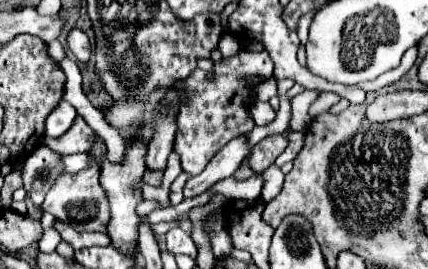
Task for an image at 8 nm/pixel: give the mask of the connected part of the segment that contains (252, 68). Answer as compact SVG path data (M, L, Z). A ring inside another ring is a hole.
M263 49L261 53L249 53L241 51L239 55L231 59L223 59L221 63L215 63L213 67L215 79L209 81L207 75L201 69L195 69L185 81L179 81L179 85L187 85L191 95L187 97L187 103L181 105L181 113L177 117L177 137L173 151L181 157L181 167L189 175L199 175L205 165L229 142L229 139L249 133L255 123L249 117L249 103L253 101L253 85L249 83L251 75L261 75L265 79L273 77L273 61L269 59L269 53Z

